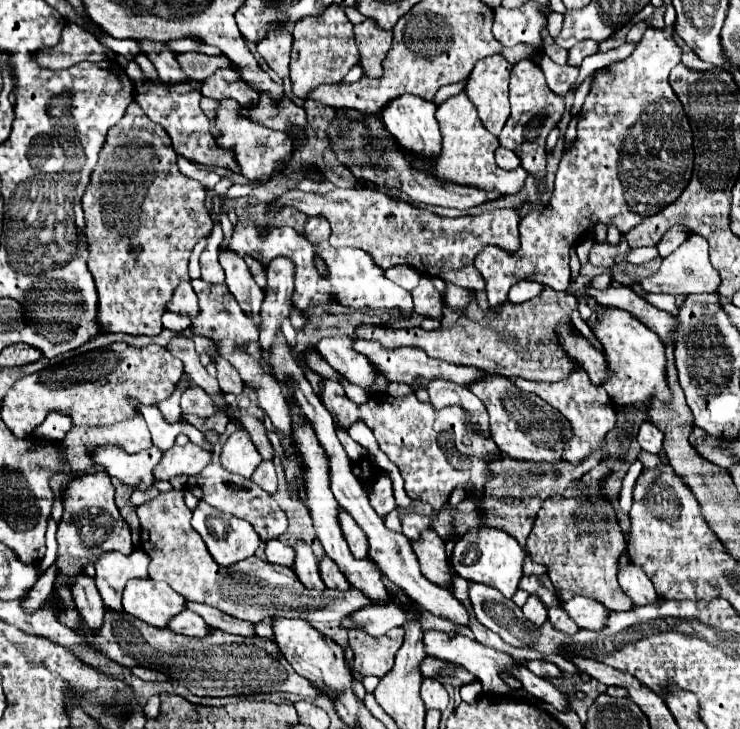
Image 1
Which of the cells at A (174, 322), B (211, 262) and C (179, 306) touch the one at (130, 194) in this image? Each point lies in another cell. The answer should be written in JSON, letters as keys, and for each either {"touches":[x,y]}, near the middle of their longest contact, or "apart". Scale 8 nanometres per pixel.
{"A":{"touches":[161,319]},"B":{"touches":[208,213]},"C":{"touches":[173,292]}}

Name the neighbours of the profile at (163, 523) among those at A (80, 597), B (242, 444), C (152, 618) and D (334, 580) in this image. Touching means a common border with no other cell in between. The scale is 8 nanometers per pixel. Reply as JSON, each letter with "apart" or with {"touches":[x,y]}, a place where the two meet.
{"A":"apart","B":"apart","C":{"touches":[178,592]},"D":{"touches":[337,589]}}

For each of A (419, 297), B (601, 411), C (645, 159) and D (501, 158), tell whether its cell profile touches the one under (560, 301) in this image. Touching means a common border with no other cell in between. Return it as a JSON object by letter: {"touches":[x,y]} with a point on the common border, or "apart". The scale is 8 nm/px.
{"A":{"touches":[441,299]},"B":{"touches":[544,380]},"C":{"touches":[498,308]},"D":"apart"}

